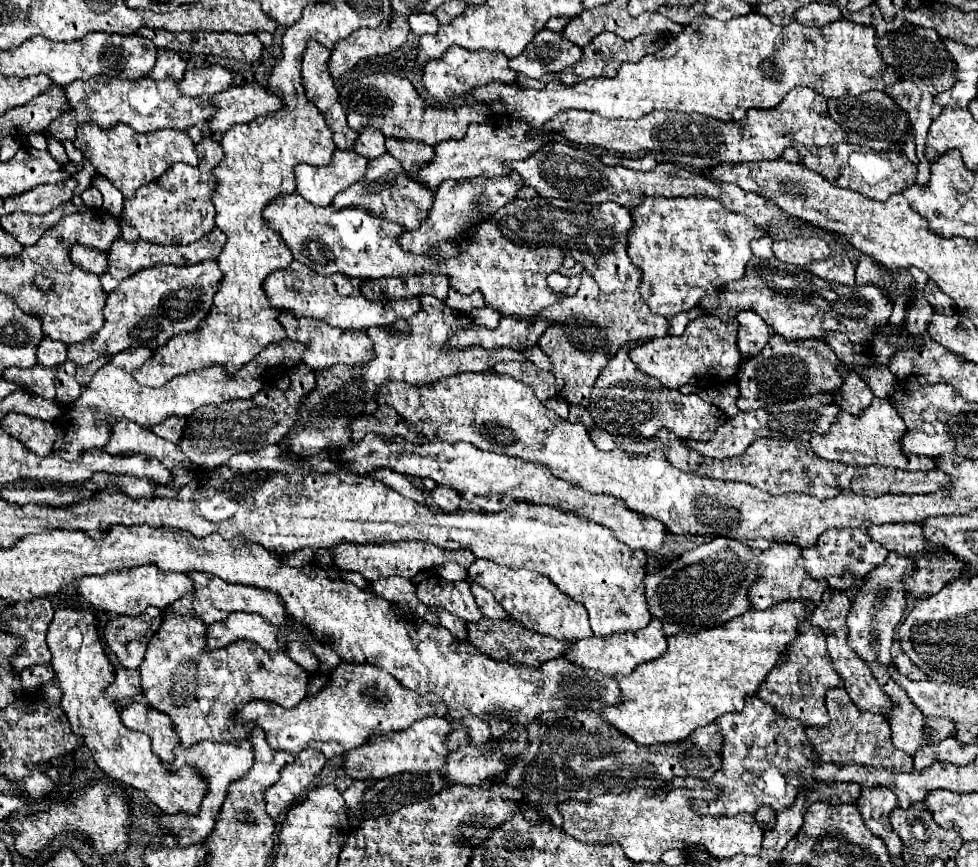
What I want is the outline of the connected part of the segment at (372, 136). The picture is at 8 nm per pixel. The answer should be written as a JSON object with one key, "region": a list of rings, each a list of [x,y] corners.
{"region":[[[364,128],[364,132],[358,132],[354,152],[364,156],[366,160],[374,160],[386,152],[384,146],[384,134],[376,132],[376,128]]]}

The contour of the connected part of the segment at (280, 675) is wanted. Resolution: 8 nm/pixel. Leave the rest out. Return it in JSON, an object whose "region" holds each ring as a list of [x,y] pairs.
{"region":[[[164,612],[162,624],[156,630],[148,644],[146,658],[140,666],[140,686],[148,704],[164,714],[168,714],[174,722],[174,728],[180,736],[182,746],[194,746],[202,740],[214,742],[232,742],[240,738],[248,738],[256,724],[232,724],[232,716],[236,708],[244,708],[248,700],[274,700],[282,708],[294,708],[306,696],[308,672],[304,672],[286,652],[264,652],[260,644],[250,640],[236,640],[224,648],[208,648],[206,644],[206,624],[198,616],[182,616],[178,612]]]}

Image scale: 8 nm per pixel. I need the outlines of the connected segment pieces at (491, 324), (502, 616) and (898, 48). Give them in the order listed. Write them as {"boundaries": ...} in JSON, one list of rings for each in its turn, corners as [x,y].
{"boundaries":[[[[478,308],[478,310],[472,310],[470,312],[470,318],[472,318],[472,322],[474,324],[478,324],[478,326],[484,326],[484,328],[488,328],[488,330],[492,330],[492,328],[496,328],[496,324],[500,322],[500,318],[502,318],[502,314],[500,312],[496,312],[494,308]]],[[[474,581],[470,583],[470,588],[475,596],[476,603],[485,618],[500,621],[508,621],[511,619],[510,616],[508,616],[508,613],[504,612],[504,608],[500,608],[500,604],[496,604],[496,600],[490,592]]],[[[902,28],[902,32],[890,32],[878,38],[878,50],[882,58],[886,60],[886,64],[898,68],[904,74],[904,80],[892,84],[886,90],[886,94],[908,112],[912,128],[916,130],[914,142],[916,142],[916,154],[919,159],[916,183],[924,185],[930,176],[930,164],[924,156],[926,134],[928,134],[932,120],[938,118],[942,112],[942,106],[934,104],[934,96],[946,88],[952,88],[954,62],[950,60],[950,54],[946,52],[944,42],[940,42],[936,32],[928,28]]]]}

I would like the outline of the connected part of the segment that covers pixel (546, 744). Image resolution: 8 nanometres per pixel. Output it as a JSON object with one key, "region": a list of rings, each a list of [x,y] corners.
{"region":[[[558,710],[558,712],[546,712],[532,724],[528,724],[528,734],[530,734],[530,746],[526,748],[524,754],[518,756],[516,764],[508,768],[506,780],[496,780],[496,782],[506,782],[510,786],[522,788],[524,794],[532,804],[542,806],[542,814],[554,822],[556,826],[562,826],[562,816],[558,812],[558,804],[564,800],[580,800],[588,802],[594,800],[596,796],[602,796],[606,792],[612,794],[622,794],[632,788],[664,788],[672,778],[696,778],[696,780],[710,780],[716,770],[720,770],[720,752],[722,752],[722,734],[718,732],[718,726],[712,722],[704,728],[698,728],[692,732],[692,736],[676,742],[676,744],[656,744],[652,748],[640,748],[638,744],[632,744],[628,736],[622,732],[616,732],[612,724],[604,724],[600,720],[600,714],[596,712],[574,712],[574,710]]]}

